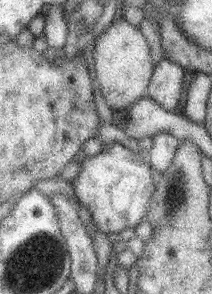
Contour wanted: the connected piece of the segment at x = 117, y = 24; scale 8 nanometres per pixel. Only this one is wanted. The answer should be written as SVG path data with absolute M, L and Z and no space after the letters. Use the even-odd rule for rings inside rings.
M117 16L111 26L96 37L92 57L101 95L116 116L145 97L155 65L143 28L137 29L123 17Z

